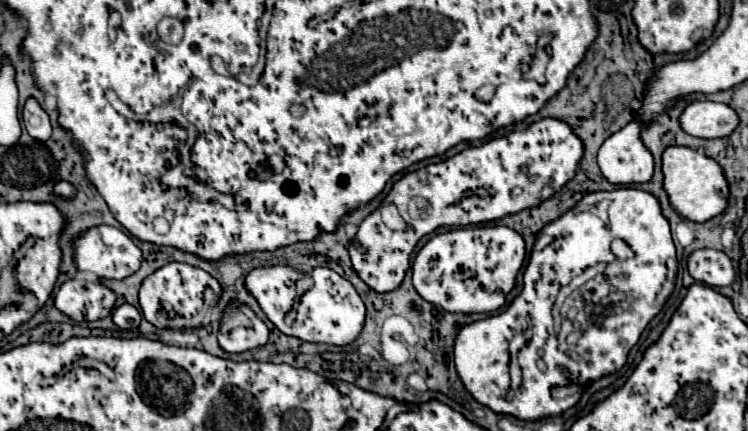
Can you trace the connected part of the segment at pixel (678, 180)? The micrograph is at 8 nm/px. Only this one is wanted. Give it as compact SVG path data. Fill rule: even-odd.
M670 146L666 148L662 158L662 170L664 170L664 190L668 192L672 206L682 218L692 222L706 222L726 210L730 190L724 170L714 158L706 156L700 150Z

